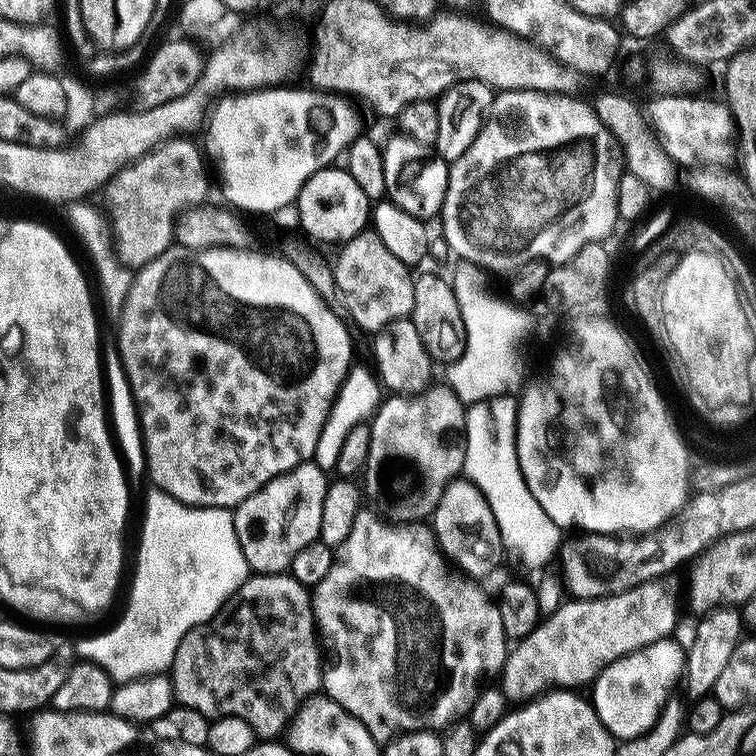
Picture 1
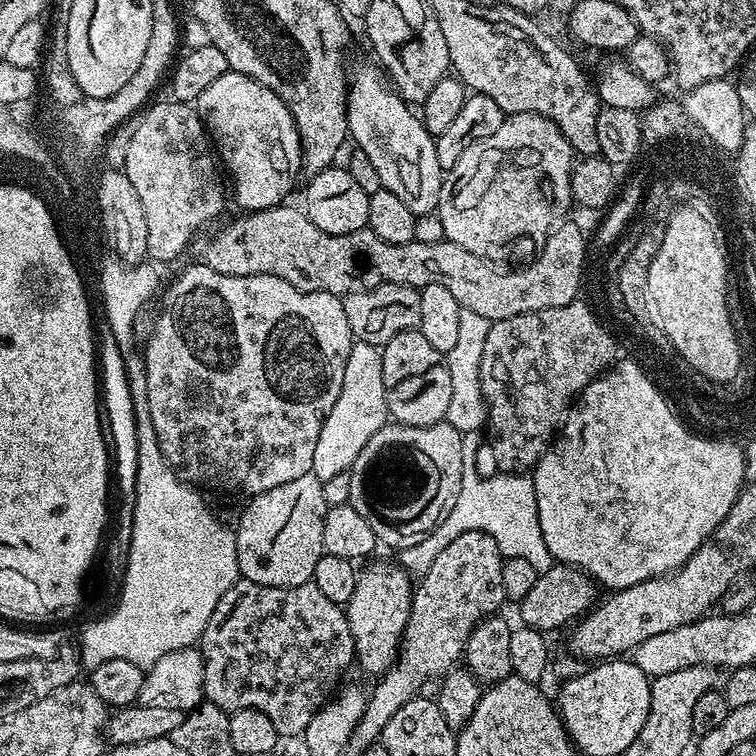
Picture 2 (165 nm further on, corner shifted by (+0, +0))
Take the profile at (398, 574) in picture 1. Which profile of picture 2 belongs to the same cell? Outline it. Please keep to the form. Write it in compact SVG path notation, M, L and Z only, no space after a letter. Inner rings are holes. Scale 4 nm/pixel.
M375 560L371 561L373 564L369 568L359 569L354 594L350 594L346 611L350 634L356 647L355 663L360 663L364 672L383 674L396 663L402 647L406 622L412 609L414 580L408 569L399 563Z

